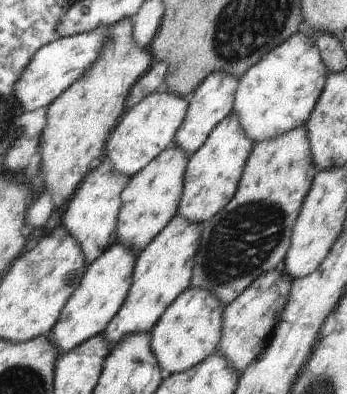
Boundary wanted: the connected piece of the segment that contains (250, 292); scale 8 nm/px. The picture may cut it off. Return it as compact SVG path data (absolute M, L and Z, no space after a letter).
M282 264L272 271L267 271L240 297L225 307L220 349L225 353L229 364L239 373L256 361L272 343L278 320L290 297L292 279L287 278L283 271Z

